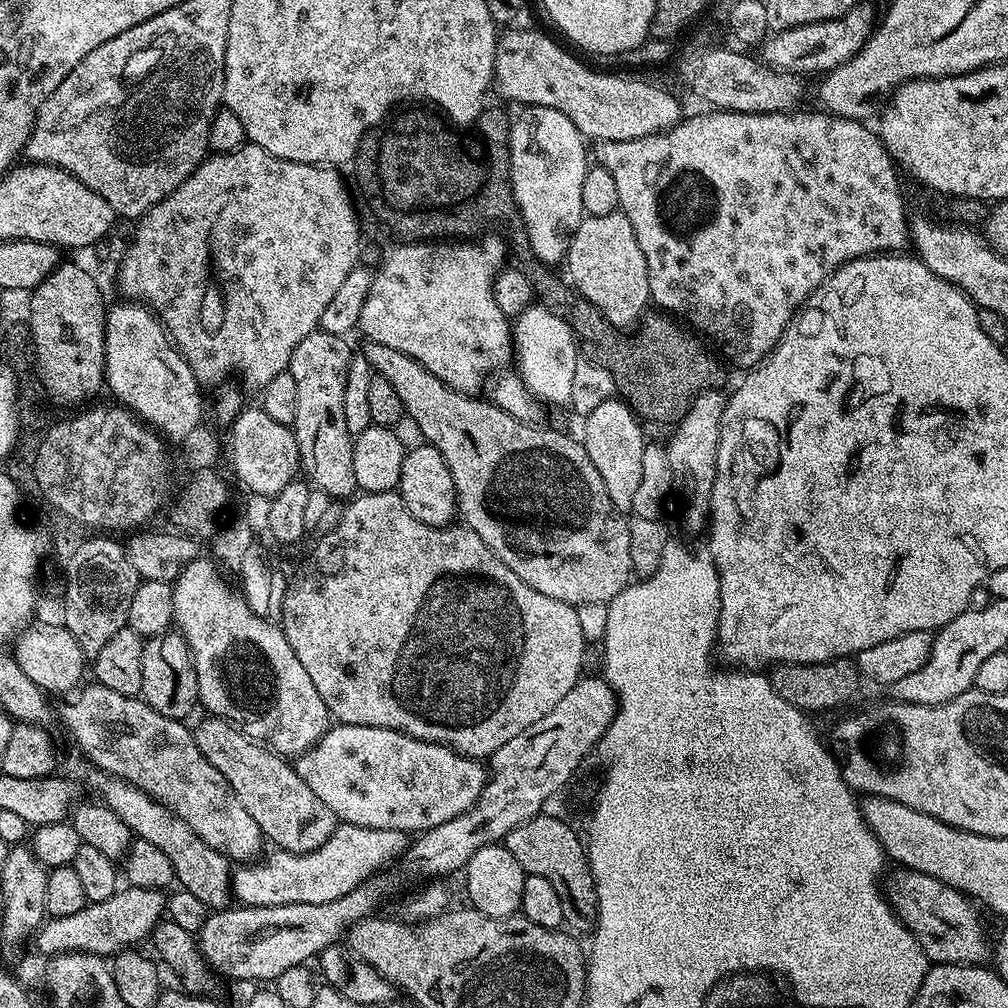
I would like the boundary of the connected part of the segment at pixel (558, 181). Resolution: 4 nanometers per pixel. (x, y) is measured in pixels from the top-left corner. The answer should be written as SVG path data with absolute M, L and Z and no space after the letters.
M528 106L517 120L510 124L510 147L508 162L512 181L512 198L516 202L516 212L524 219L524 232L528 235L528 244L532 247L531 255L541 264L559 265L568 254L574 230L578 230L586 213L582 206L582 182L590 167L590 148L586 137L562 114L553 108Z

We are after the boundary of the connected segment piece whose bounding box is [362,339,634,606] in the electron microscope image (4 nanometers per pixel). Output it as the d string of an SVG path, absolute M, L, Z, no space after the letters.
M365 339L363 343L362 354L370 362L373 373L377 376L384 376L386 382L390 382L394 386L398 398L402 398L402 406L407 419L409 421L412 419L420 427L420 432L424 435L421 437L442 454L446 466L454 478L459 519L467 527L472 528L474 534L478 534L478 538L482 538L482 542L486 542L486 546L490 546L492 553L503 564L510 566L510 570L514 570L514 574L518 574L518 578L522 578L522 582L526 582L526 586L530 586L538 594L546 594L546 598L554 598L558 602L566 602L573 606L586 602L607 604L623 588L628 587L634 576L632 559L630 558L628 520L617 512L616 507L610 502L610 494L606 494L602 474L598 474L594 462L590 462L590 454L586 454L583 443L577 437L575 440L574 437L567 436L564 432L555 432L552 428L527 424L511 416L505 408L499 408L497 404L493 404L491 399L479 400L481 398L479 395L460 392L457 388L451 388L449 384L444 384L437 376L430 374L430 370L426 370L426 366L422 366L417 360L410 358L410 354L402 354L402 350L393 350L391 346L382 346L382 342L374 342L370 339Z

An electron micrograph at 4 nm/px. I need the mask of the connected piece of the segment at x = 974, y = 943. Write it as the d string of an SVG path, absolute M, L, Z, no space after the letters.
M896 870L890 876L886 880L886 899L932 964L980 966L987 961L984 960L987 956L989 959L990 940L988 944L988 932L980 921L981 909L969 897L938 878L930 878L930 874Z

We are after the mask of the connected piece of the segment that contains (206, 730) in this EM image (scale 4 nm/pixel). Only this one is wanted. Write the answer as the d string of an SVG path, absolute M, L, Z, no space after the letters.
M223 718L204 719L208 720L202 721L194 728L198 750L202 750L206 762L210 762L210 766L214 766L218 774L222 774L222 778L234 790L234 794L238 794L238 802L242 802L242 806L246 806L246 811L250 813L250 818L258 822L258 830L265 841L282 852L318 850L322 842L330 838L338 823L330 806L326 806L326 802L322 802L322 798L318 798L318 794L314 794L314 790L310 790L310 786L302 782L295 767L279 752L273 752L268 745L260 743L259 740L251 740L235 724Z

